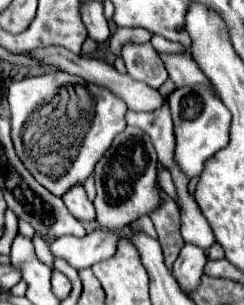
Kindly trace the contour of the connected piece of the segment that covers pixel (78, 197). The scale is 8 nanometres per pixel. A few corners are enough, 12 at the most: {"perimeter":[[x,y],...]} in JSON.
{"perimeter":[[83,183],[61,199],[79,221],[95,219]]}

